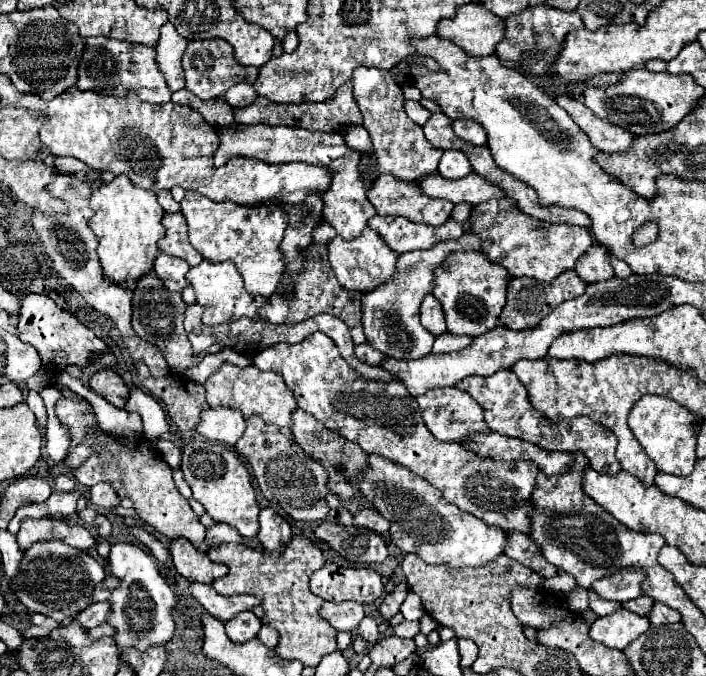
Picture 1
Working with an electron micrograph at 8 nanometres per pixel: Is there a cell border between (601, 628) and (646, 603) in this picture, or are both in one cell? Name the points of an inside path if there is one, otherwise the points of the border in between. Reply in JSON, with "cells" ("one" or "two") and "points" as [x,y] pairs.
{"cells":"two","points":[[621,608],[624,608],[625,610],[630,610],[635,614],[640,614],[641,616],[647,617]]}

